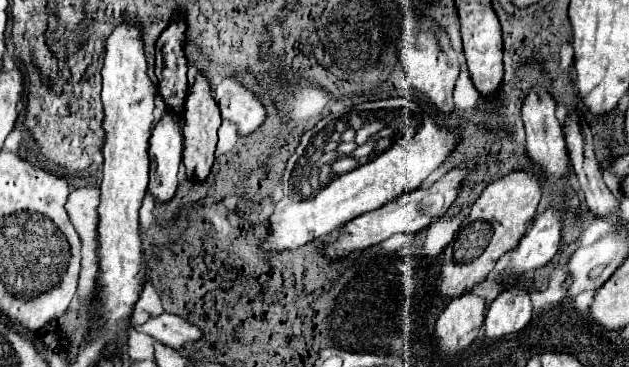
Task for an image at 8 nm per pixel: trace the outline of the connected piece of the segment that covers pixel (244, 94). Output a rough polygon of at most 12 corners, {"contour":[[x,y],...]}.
{"contour":[[233,76],[213,90],[223,120],[251,134],[267,118],[261,98]]}

